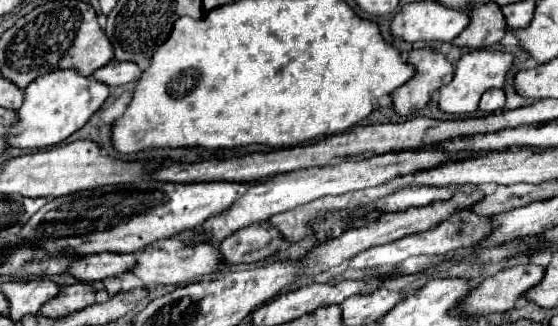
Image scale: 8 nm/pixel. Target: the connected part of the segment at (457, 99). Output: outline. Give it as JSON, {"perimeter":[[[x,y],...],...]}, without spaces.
{"perimeter":[[[479,49],[479,51],[469,51],[465,53],[457,67],[455,67],[455,75],[453,75],[453,81],[443,85],[439,89],[439,109],[445,111],[445,113],[455,113],[455,115],[461,115],[461,113],[473,113],[479,105],[479,99],[481,95],[487,91],[487,89],[493,89],[493,87],[503,87],[505,83],[505,75],[509,73],[513,65],[513,55],[511,53],[501,53],[501,51],[489,51],[489,49]]]}

